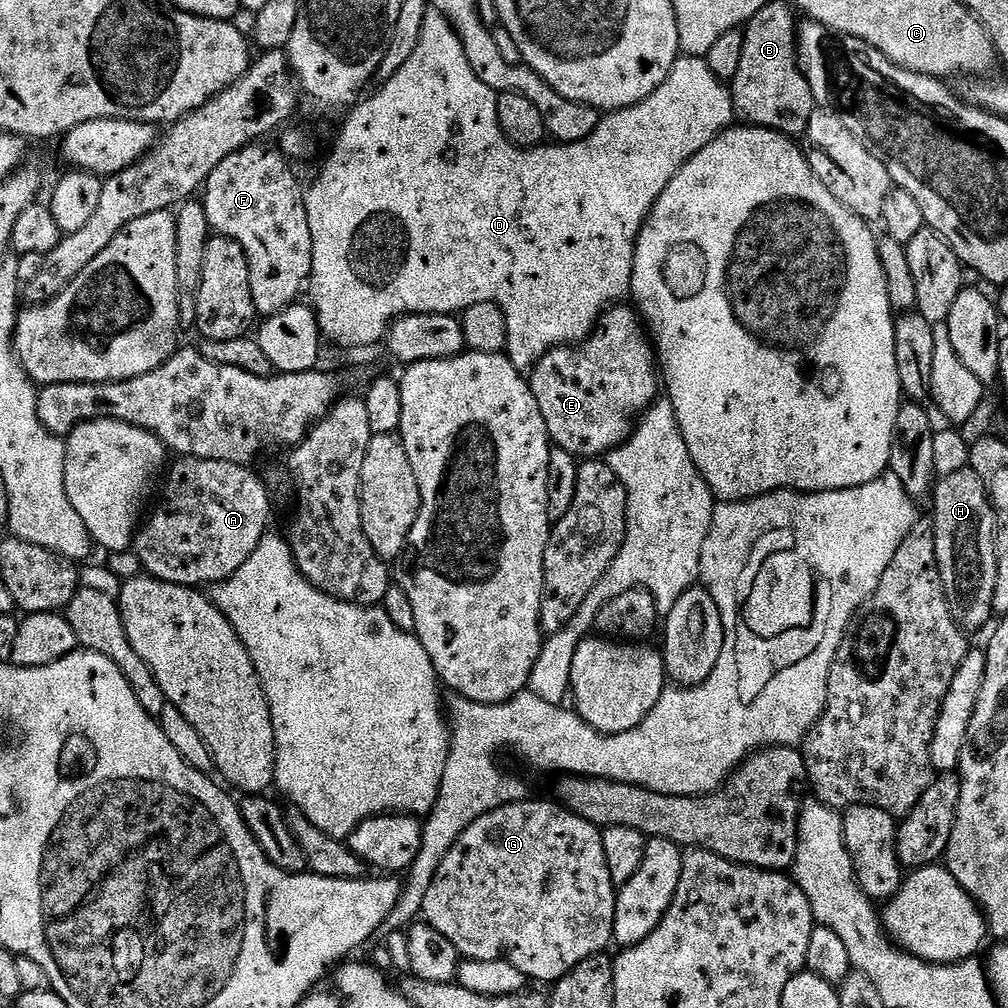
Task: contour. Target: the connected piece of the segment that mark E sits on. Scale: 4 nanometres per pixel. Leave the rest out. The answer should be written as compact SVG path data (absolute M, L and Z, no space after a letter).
M624 306L607 309L588 339L550 349L530 369L532 393L546 422L549 441L577 458L600 458L620 447L632 435L637 417L656 403L656 391L662 388L656 350L639 311L632 306L620 307Z

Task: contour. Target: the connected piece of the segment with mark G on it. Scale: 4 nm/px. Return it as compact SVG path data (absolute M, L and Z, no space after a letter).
M525 798L513 804L504 804L498 810L490 810L482 814L468 829L460 835L458 842L442 858L438 866L438 874L434 874L434 882L430 882L430 890L426 890L424 899L423 919L442 938L450 938L458 949L461 957L466 960L481 960L482 962L494 962L505 960L510 966L518 966L522 974L529 981L549 980L555 982L561 980L578 962L586 962L586 958L601 955L604 948L614 940L614 910L616 909L616 894L618 886L610 878L610 866L606 866L606 850L602 850L601 829L596 825L586 822L575 812L569 812L559 803L551 804L548 800L531 800Z

